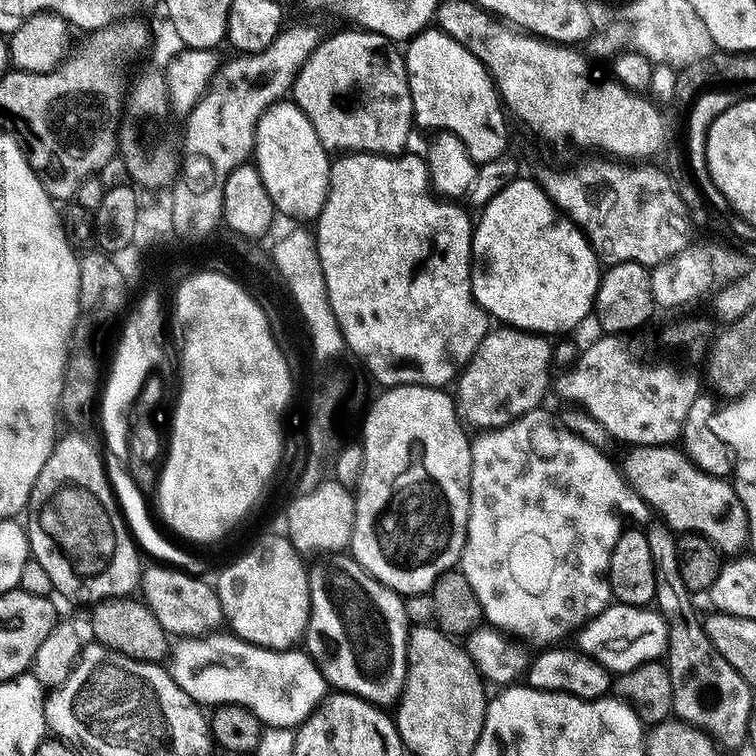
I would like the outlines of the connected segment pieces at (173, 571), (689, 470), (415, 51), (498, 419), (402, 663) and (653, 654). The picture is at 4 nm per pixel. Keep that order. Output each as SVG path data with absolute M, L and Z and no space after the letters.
M156 567L160 568L143 569L138 592L167 633L176 638L206 636L215 633L219 629L216 627L225 623L216 589L209 581L207 584L207 579L193 576L178 567Z
M629 447L622 473L628 485L648 503L648 507L677 534L704 537L717 552L732 558L743 553L748 544L748 515L735 487L725 477L711 476L693 462L679 447Z
M429 26L424 31L418 33L407 41L406 51L404 52L404 65L408 71L408 85L410 86L410 98L412 99L412 118L417 129L420 128L436 128L432 130L443 130L454 134L466 146L466 150L470 154L470 158L475 160L477 165L490 162L494 158L505 155L509 151L508 148L508 124L504 121L506 117L506 109L500 99L499 92L494 90L492 75L486 70L486 66L482 66L482 62L478 62L478 58L474 58L474 54L470 54L470 50L466 50L466 46L462 46L462 42L454 42L454 38L450 38L446 33L441 32L439 27Z
M496 326L488 331L482 338L482 342L478 342L478 350L474 350L474 354L464 365L463 372L454 384L456 411L461 421L469 429L476 428L475 430L505 428L519 416L524 416L535 408L541 407L545 403L544 395L548 392L548 371L553 371L554 368L552 345L553 341L547 335L524 332L520 328Z
M324 554L308 569L310 614L303 647L333 689L360 696L377 706L399 701L408 673L408 629L405 601L399 592L378 582L350 554Z
M611 603L588 621L574 636L575 647L591 660L597 660L609 673L629 672L651 660L660 660L668 650L668 624L651 607Z

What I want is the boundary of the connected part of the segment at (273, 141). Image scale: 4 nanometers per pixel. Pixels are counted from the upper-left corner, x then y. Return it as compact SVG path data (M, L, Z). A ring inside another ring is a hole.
M291 99L276 101L258 118L254 163L258 174L262 174L262 186L266 186L266 194L270 194L281 217L296 220L292 222L314 222L320 217L328 197L330 153L314 134L310 118Z

